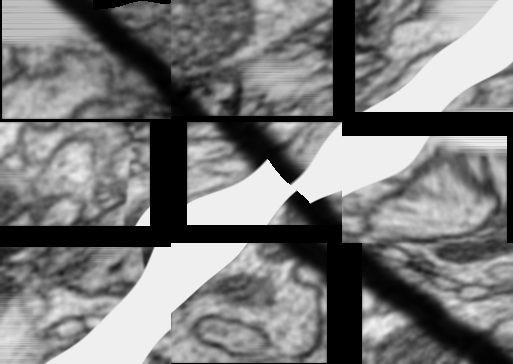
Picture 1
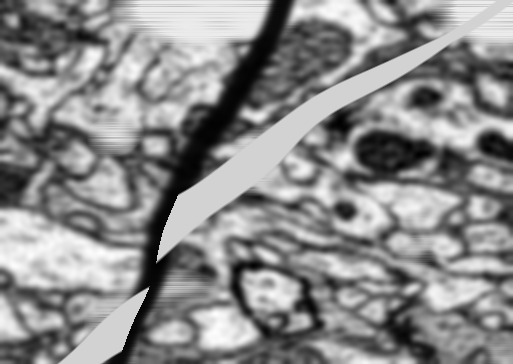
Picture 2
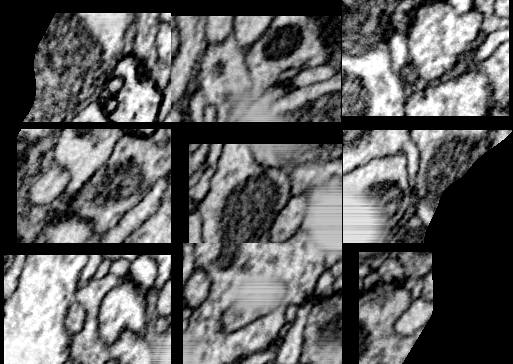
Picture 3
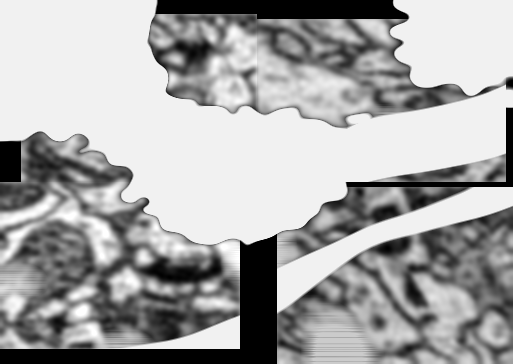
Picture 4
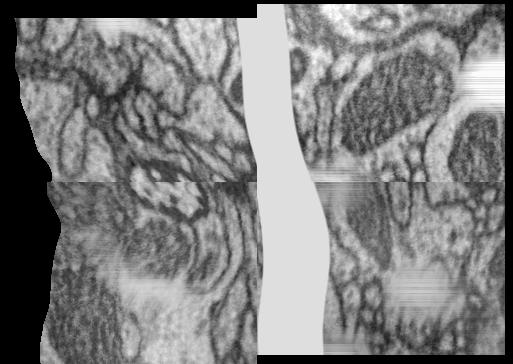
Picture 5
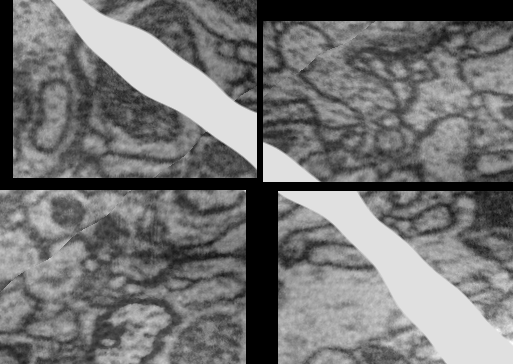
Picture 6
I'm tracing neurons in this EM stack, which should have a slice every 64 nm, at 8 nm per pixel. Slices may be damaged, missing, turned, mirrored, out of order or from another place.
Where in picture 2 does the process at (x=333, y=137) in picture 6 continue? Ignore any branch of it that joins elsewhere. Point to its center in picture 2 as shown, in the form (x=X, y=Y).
(x=151, y=146)

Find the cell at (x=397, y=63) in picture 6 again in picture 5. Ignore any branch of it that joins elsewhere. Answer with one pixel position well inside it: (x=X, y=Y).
(x=445, y=344)

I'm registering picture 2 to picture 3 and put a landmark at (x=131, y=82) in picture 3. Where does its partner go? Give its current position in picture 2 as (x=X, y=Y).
(x=302, y=314)

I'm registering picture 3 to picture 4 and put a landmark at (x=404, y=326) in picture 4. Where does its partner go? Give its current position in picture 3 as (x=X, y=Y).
(x=232, y=47)

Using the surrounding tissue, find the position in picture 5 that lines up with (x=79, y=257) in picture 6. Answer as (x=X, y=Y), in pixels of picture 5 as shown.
(x=222, y=133)

